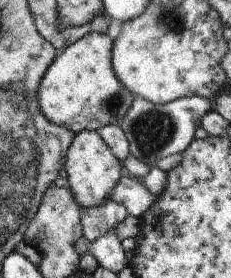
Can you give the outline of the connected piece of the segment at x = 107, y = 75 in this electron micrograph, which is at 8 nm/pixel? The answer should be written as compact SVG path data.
M90 32L66 46L46 73L41 82L37 98L44 115L58 125L66 126L78 134L85 130L99 130L108 124L120 123L126 117L136 98L142 98L128 91L116 75L113 65L114 41L107 32Z

